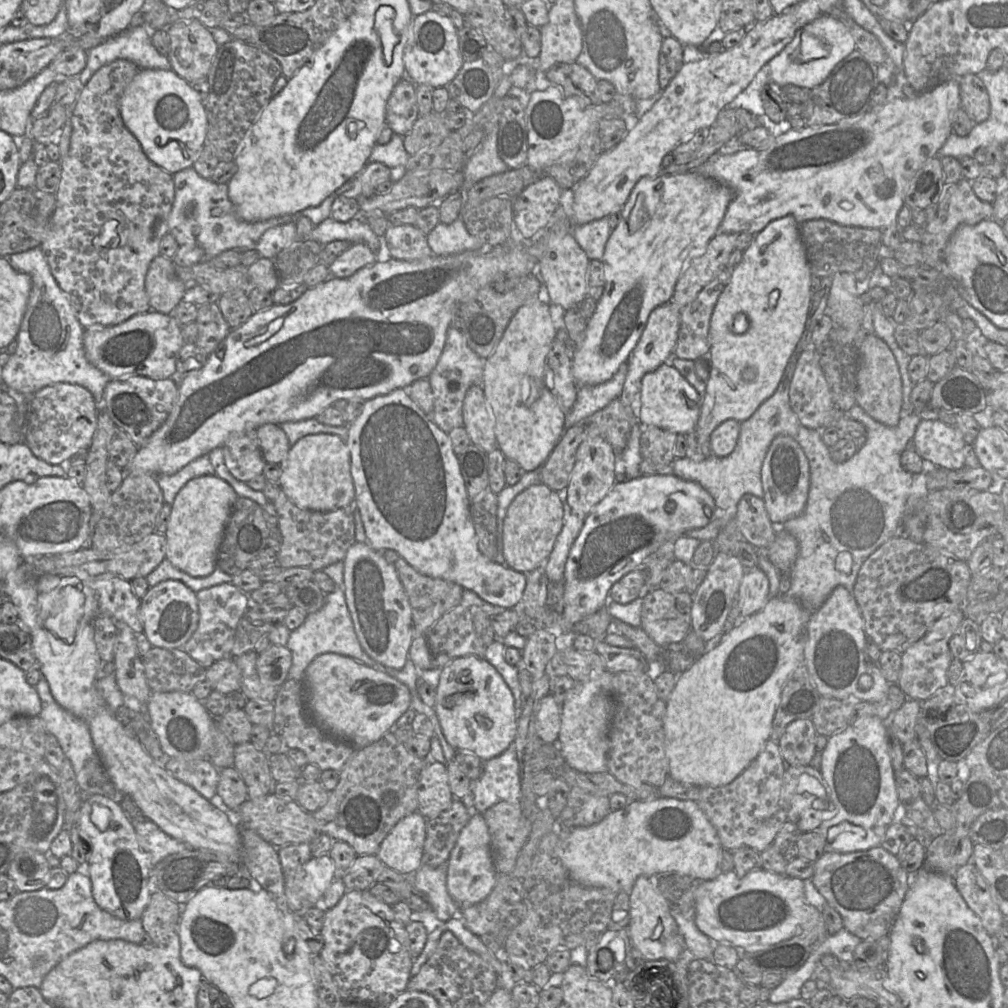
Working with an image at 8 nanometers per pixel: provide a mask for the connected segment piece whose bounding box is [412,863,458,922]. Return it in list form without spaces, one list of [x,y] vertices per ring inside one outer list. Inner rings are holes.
[[[447,863],[438,867],[422,864],[412,875],[412,885],[428,897],[436,918],[442,922],[453,918],[458,908],[457,902],[448,893],[446,878]]]

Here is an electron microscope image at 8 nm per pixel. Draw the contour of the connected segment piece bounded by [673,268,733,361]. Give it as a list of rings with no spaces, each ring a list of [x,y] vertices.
[[[723,269],[680,313],[680,329],[673,356],[693,360],[710,351],[708,334],[717,300],[729,284],[733,270]]]

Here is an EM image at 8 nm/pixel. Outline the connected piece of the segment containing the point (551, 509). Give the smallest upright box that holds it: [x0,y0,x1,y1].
[503,482,564,575]

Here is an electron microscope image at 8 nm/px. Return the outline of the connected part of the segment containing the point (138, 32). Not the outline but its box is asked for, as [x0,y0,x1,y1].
[78,22,171,88]

